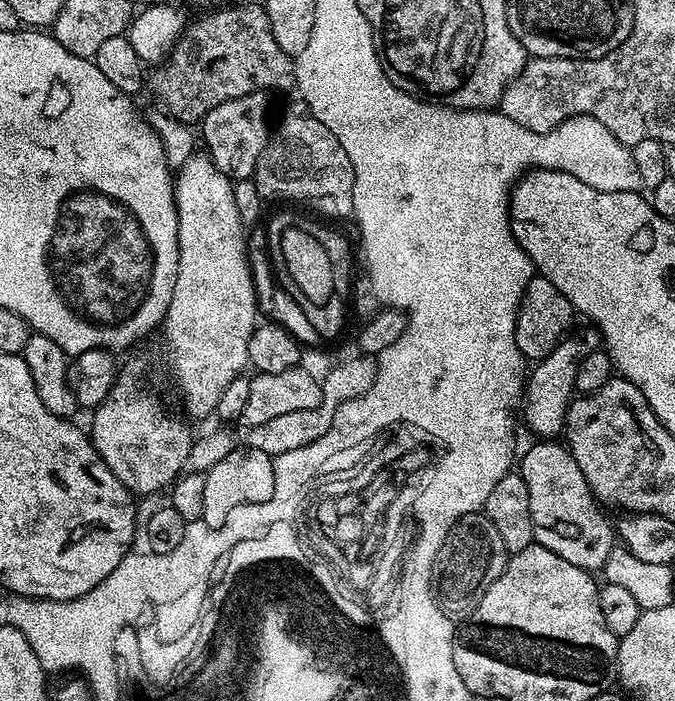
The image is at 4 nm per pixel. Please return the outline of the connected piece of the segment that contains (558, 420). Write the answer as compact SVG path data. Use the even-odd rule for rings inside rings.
M595 330L584 332L581 334L581 336L576 335L577 334L569 334L565 336L563 342L554 350L550 350L550 354L546 354L546 358L539 361L539 363L533 367L536 369L534 369L533 372L531 369L530 375L527 377L526 387L522 393L524 399L522 404L522 412L524 408L524 420L526 423L528 423L529 430L536 435L536 438L556 438L563 433L564 423L568 417L568 406L572 403L574 393L576 392L578 364L582 362L582 358L586 358L586 354L597 351L597 349L601 347L602 341L600 334Z

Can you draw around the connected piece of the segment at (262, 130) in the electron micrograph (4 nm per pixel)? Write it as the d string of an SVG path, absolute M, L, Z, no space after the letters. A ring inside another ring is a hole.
M262 92L246 94L242 98L222 102L222 106L214 106L214 110L210 110L203 120L199 121L198 132L200 128L199 135L202 137L203 147L204 144L208 147L208 159L233 182L251 180L255 177L256 163L264 147L268 145L270 135L268 100L269 97Z

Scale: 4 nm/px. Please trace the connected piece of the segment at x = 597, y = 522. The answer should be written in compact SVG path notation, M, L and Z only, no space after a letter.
M536 442L518 460L520 477L526 482L526 490L530 490L530 518L534 526L535 543L579 568L603 569L614 547L613 521L604 517L605 509L592 495L572 453L563 443L556 443L560 442Z

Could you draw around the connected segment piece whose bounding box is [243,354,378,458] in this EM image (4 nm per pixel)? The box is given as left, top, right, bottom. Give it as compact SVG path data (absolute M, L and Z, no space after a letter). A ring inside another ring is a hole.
M364 354L357 355L357 357L357 360L348 360L345 364L329 370L329 384L326 384L326 391L317 408L294 410L294 414L282 414L279 418L270 418L268 424L253 428L245 427L243 431L245 438L248 439L246 440L247 447L257 448L267 456L275 458L290 450L310 446L310 442L322 438L322 434L326 434L326 430L330 430L338 406L342 406L347 400L352 400L356 396L366 394L376 380L377 361Z

